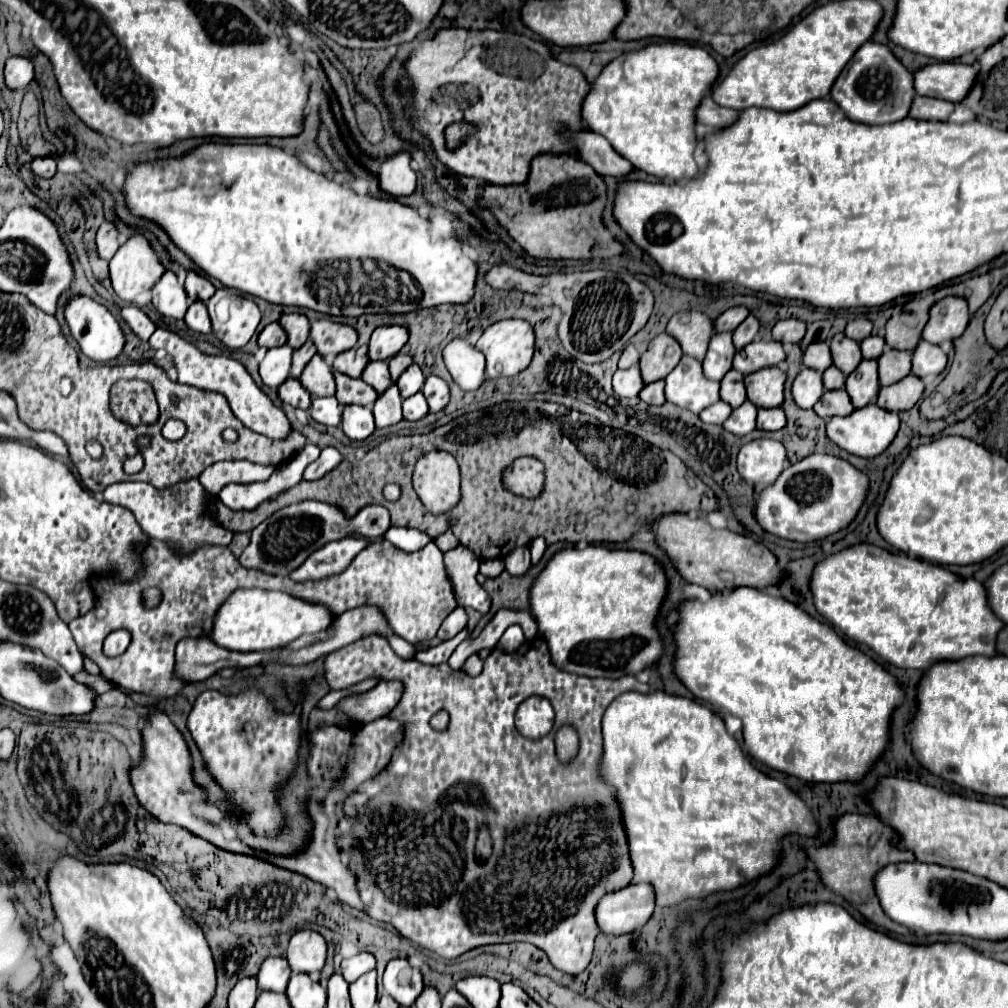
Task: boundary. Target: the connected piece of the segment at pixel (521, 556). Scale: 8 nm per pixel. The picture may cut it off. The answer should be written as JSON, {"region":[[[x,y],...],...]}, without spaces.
{"region":[[[522,546],[522,548],[512,550],[508,554],[508,558],[504,558],[504,564],[506,564],[506,570],[510,574],[514,574],[514,576],[524,574],[528,570],[528,566],[530,566],[530,552],[528,552],[528,548]]]}

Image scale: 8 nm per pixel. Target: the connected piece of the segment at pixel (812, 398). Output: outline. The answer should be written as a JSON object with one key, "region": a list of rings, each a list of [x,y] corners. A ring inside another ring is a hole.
{"region":[[[802,368],[792,382],[792,398],[800,408],[812,408],[824,394],[822,374]]]}

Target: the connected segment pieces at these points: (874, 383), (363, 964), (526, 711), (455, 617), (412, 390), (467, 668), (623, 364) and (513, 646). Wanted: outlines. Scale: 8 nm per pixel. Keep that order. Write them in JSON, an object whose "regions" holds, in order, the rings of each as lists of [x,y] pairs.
{"regions":[[[[862,360],[860,366],[846,376],[846,392],[854,404],[854,408],[862,408],[876,400],[880,382],[878,382],[878,370],[876,360]]],[[[360,952],[360,954],[352,956],[352,958],[342,960],[342,964],[340,964],[340,974],[344,976],[346,982],[352,984],[352,982],[356,982],[362,974],[366,974],[368,970],[372,970],[374,966],[376,966],[374,956],[372,956],[370,952]]],[[[530,696],[516,710],[516,728],[530,740],[544,738],[552,730],[554,708],[546,698]]],[[[456,608],[454,614],[452,614],[448,620],[442,622],[442,626],[440,626],[440,630],[438,630],[438,638],[440,638],[440,640],[454,638],[454,636],[466,626],[466,622],[468,622],[468,616],[466,616],[464,608]]],[[[412,364],[412,366],[396,380],[396,384],[398,384],[398,388],[400,388],[402,398],[408,398],[408,396],[416,394],[416,392],[422,388],[422,384],[424,384],[424,374],[422,374],[420,366]]],[[[478,654],[468,656],[468,660],[464,662],[462,670],[464,670],[468,676],[476,676],[476,674],[480,674],[480,672],[482,672],[482,660],[480,660],[480,656],[478,656]]],[[[628,344],[628,346],[624,348],[624,352],[620,354],[618,368],[630,368],[630,366],[634,366],[634,364],[638,364],[638,350],[636,350],[632,344]]],[[[510,626],[506,628],[506,632],[502,634],[502,638],[498,640],[496,648],[504,650],[504,652],[512,652],[512,650],[518,650],[518,646],[524,642],[524,632],[520,626]]]]}

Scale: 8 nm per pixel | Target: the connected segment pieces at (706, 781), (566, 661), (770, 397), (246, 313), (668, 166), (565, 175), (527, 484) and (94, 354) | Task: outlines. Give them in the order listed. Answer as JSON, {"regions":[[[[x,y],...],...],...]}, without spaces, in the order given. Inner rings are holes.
{"regions":[[[[662,690],[650,692],[650,694],[640,694],[640,692],[624,692],[620,694],[604,712],[602,718],[602,738],[604,738],[604,748],[602,756],[598,762],[598,778],[606,782],[608,786],[614,786],[616,790],[616,804],[622,816],[622,826],[628,842],[628,852],[632,858],[632,882],[630,884],[650,884],[656,892],[656,906],[674,906],[686,898],[700,898],[716,890],[730,890],[734,886],[740,886],[756,876],[762,876],[772,870],[772,866],[778,862],[776,850],[778,850],[778,840],[786,834],[816,834],[816,824],[806,808],[806,804],[782,782],[772,780],[758,772],[750,760],[744,758],[738,742],[726,732],[724,722],[712,714],[708,708],[704,708],[700,702],[686,698],[686,696],[672,696]]],[[[588,544],[582,550],[566,548],[556,552],[534,578],[528,602],[530,614],[538,624],[538,636],[546,640],[556,668],[590,678],[620,678],[644,670],[660,658],[664,644],[654,630],[654,618],[664,594],[666,574],[652,556],[636,550],[608,550],[598,544]]],[[[772,366],[752,372],[744,378],[748,400],[758,408],[776,408],[784,400],[784,380],[786,374]]],[[[216,290],[216,294],[206,302],[206,306],[212,318],[212,330],[216,338],[232,350],[246,346],[260,324],[260,310],[256,302],[242,294]],[[220,306],[226,306],[226,318],[218,316]]],[[[680,42],[646,44],[640,50],[628,50],[604,66],[598,78],[590,84],[590,94],[582,102],[582,122],[588,130],[602,134],[612,148],[626,160],[632,162],[636,170],[670,176],[672,180],[690,180],[698,174],[694,162],[696,134],[694,134],[694,110],[700,104],[702,92],[716,80],[718,64],[716,60],[698,46]]],[[[538,154],[530,162],[530,174],[524,184],[484,184],[480,206],[488,208],[498,224],[508,232],[508,236],[520,244],[520,248],[540,260],[590,260],[590,258],[610,258],[622,252],[620,242],[612,238],[612,234],[602,226],[600,214],[606,204],[606,188],[602,178],[582,160],[568,154]]],[[[530,456],[516,458],[502,472],[502,486],[508,492],[524,498],[540,496],[544,490],[544,480],[544,464]]],[[[72,296],[64,308],[64,318],[70,328],[72,338],[78,342],[78,346],[82,348],[82,352],[88,358],[92,358],[96,362],[108,362],[108,360],[114,360],[122,354],[124,334],[120,330],[118,320],[102,304],[94,302],[88,296]]]]}

